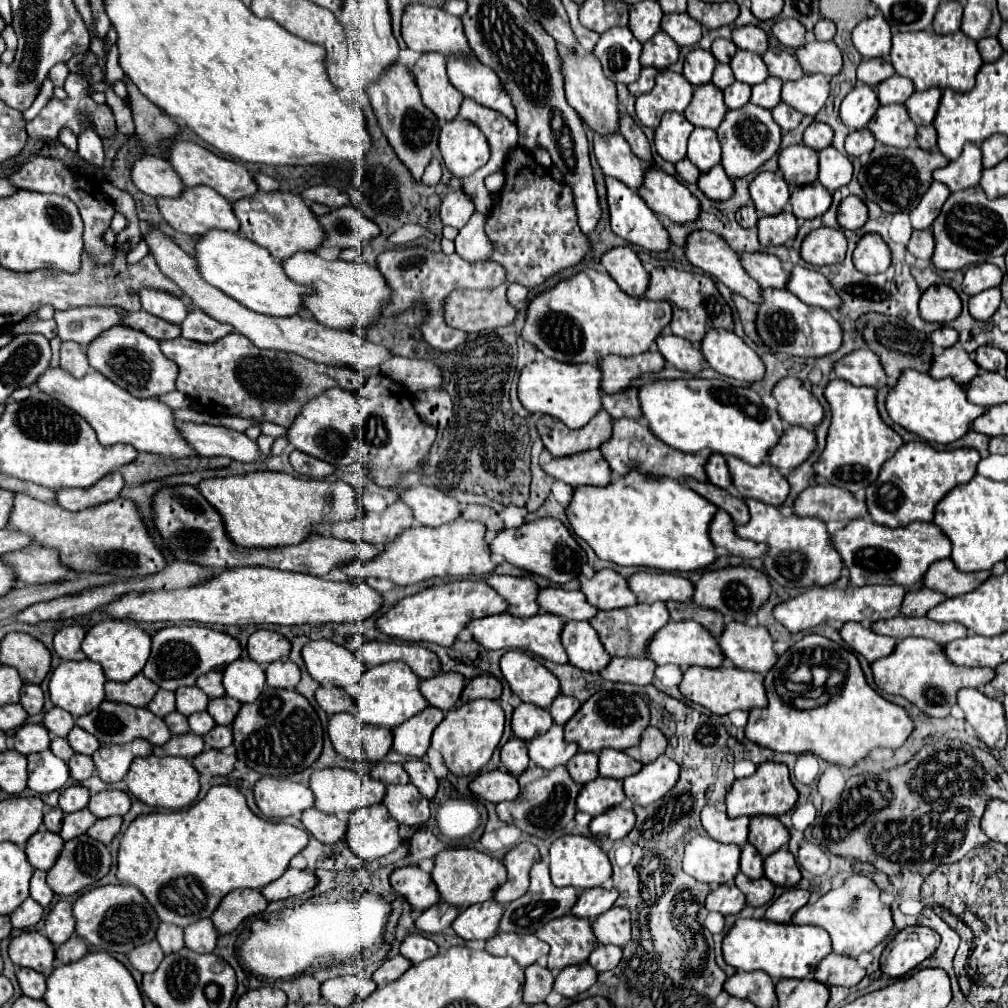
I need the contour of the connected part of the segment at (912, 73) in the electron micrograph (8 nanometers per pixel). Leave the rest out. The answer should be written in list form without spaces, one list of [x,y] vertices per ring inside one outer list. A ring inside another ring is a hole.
[[[926,29],[892,35],[892,65],[898,75],[908,77],[914,83],[916,91],[924,91],[930,87],[950,87],[964,93],[974,87],[976,73],[982,67],[982,57],[976,49],[976,41],[966,37],[962,31],[938,35],[932,29]]]

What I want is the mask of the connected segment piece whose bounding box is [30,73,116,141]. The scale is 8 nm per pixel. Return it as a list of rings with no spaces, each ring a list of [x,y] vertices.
[[[70,73],[64,83],[64,89],[68,94],[65,100],[52,97],[46,107],[40,111],[40,115],[30,123],[30,137],[36,139],[50,139],[58,141],[58,135],[64,127],[68,127],[74,135],[80,135],[82,127],[92,127],[102,139],[112,139],[116,135],[116,123],[112,109],[108,105],[98,105],[88,97],[87,88],[89,83],[83,74]]]

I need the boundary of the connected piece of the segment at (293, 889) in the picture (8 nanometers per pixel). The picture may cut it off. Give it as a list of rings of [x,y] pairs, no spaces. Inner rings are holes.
[[[286,869],[286,873],[272,881],[270,885],[266,885],[262,889],[262,895],[266,897],[266,901],[280,901],[280,899],[288,899],[288,897],[296,897],[302,895],[306,891],[312,891],[316,887],[318,879],[306,871],[300,869]]]

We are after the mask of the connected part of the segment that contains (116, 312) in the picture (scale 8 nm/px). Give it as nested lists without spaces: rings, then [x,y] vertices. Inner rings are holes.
[[[78,307],[56,311],[54,321],[62,341],[76,341],[80,345],[92,343],[102,331],[120,321],[122,309],[118,307]]]

